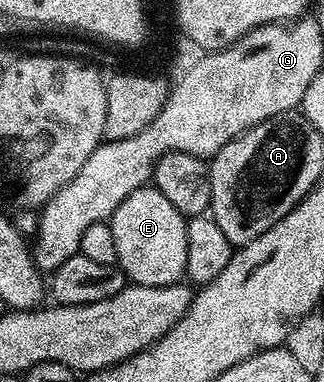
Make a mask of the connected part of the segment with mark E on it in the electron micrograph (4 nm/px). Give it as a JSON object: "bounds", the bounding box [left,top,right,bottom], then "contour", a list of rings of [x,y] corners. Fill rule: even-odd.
{"bounds":[108,184,188,287],"contour":[[[153,184],[132,191],[124,203],[116,207],[108,222],[112,239],[116,239],[118,268],[133,284],[160,287],[176,285],[185,278],[188,263],[187,218]]]}

